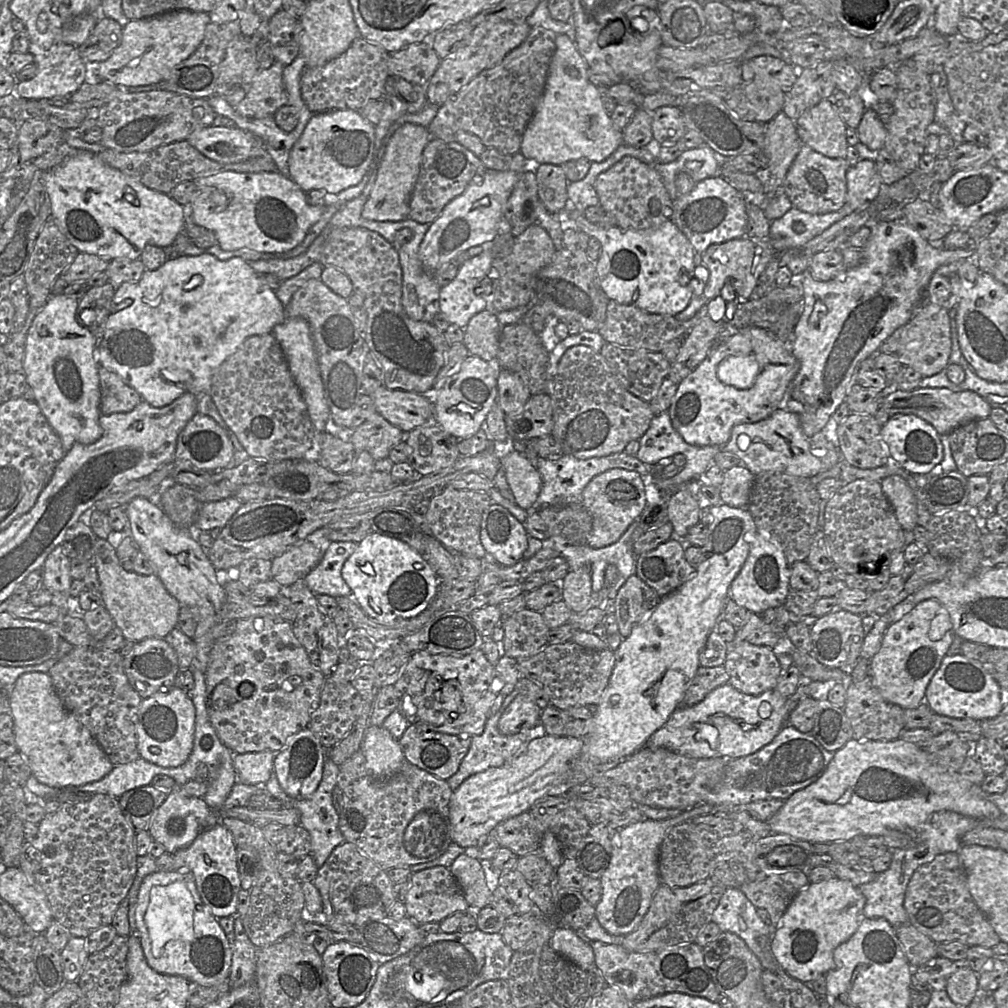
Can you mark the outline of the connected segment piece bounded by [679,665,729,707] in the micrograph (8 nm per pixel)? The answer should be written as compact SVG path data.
M724 665L716 667L699 666L679 707L689 707L701 702L712 690L728 682L729 675Z

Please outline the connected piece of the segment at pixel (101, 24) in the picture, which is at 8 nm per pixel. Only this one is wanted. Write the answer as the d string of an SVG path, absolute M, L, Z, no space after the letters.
M100 18L86 41L77 47L80 58L86 63L105 61L122 40L122 27L111 18Z

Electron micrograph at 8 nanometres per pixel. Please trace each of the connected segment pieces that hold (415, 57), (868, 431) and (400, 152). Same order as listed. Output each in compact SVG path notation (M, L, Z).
M424 42L412 43L388 55L390 77L402 77L409 82L425 86L441 59Z
M851 413L837 427L842 460L860 469L872 469L890 460L881 438L881 426L872 415Z
M412 123L403 124L392 134L384 151L374 186L362 209L363 218L375 221L402 221L409 218L409 205L419 173L422 152L430 138L427 128Z

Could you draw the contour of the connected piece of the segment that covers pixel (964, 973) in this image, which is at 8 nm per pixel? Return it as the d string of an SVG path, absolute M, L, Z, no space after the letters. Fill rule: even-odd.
M969 966L959 967L948 977L944 990L955 1004L969 1006L979 991L978 973Z

